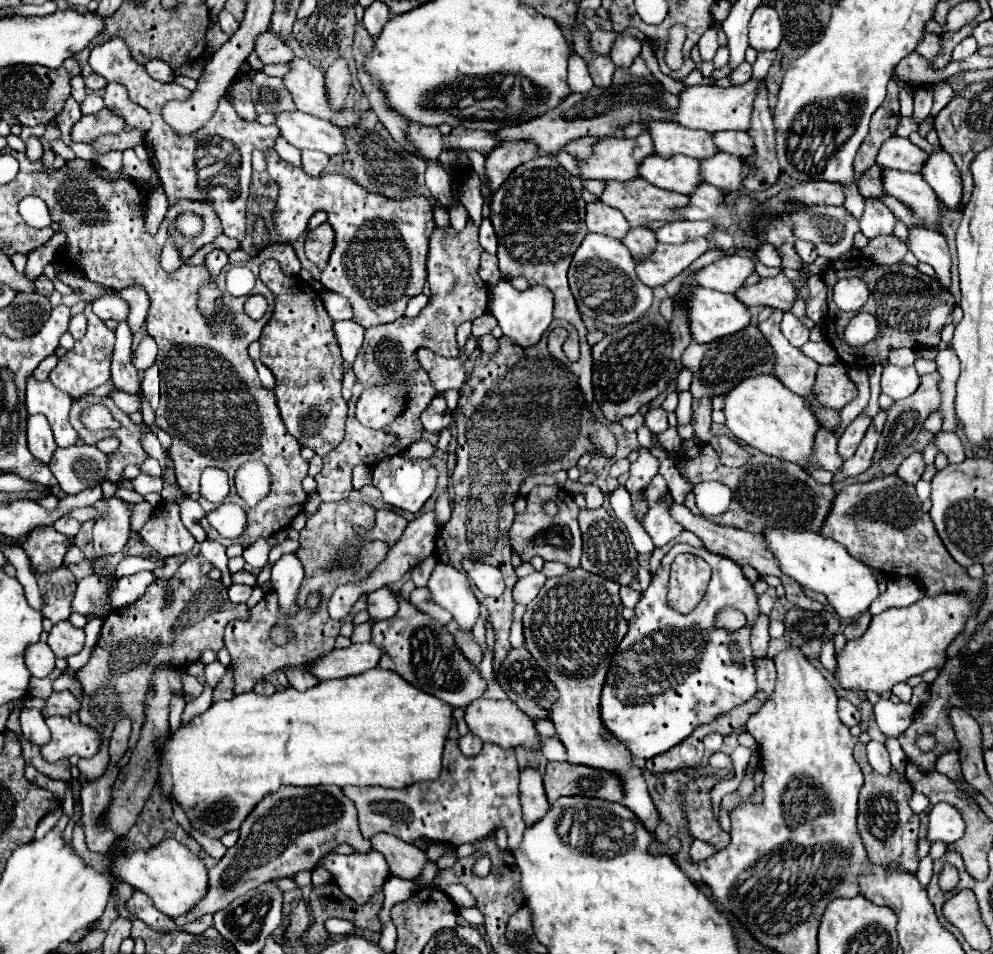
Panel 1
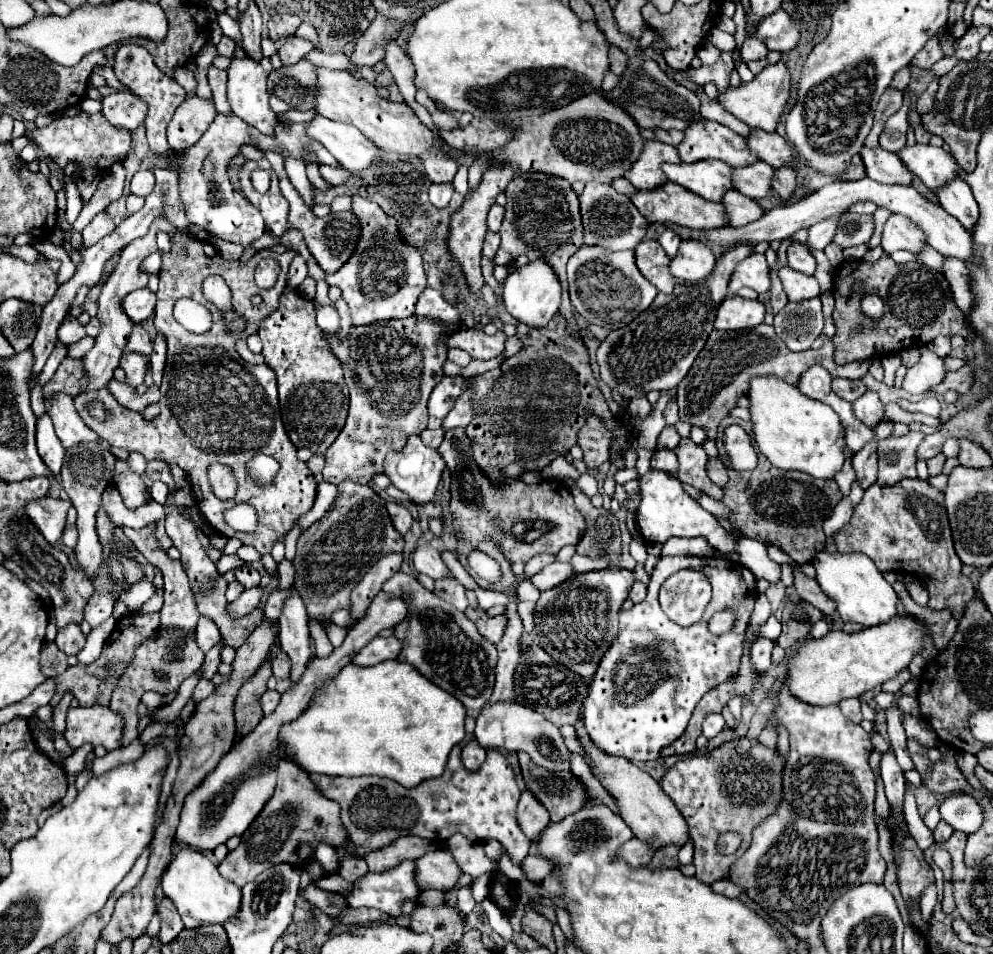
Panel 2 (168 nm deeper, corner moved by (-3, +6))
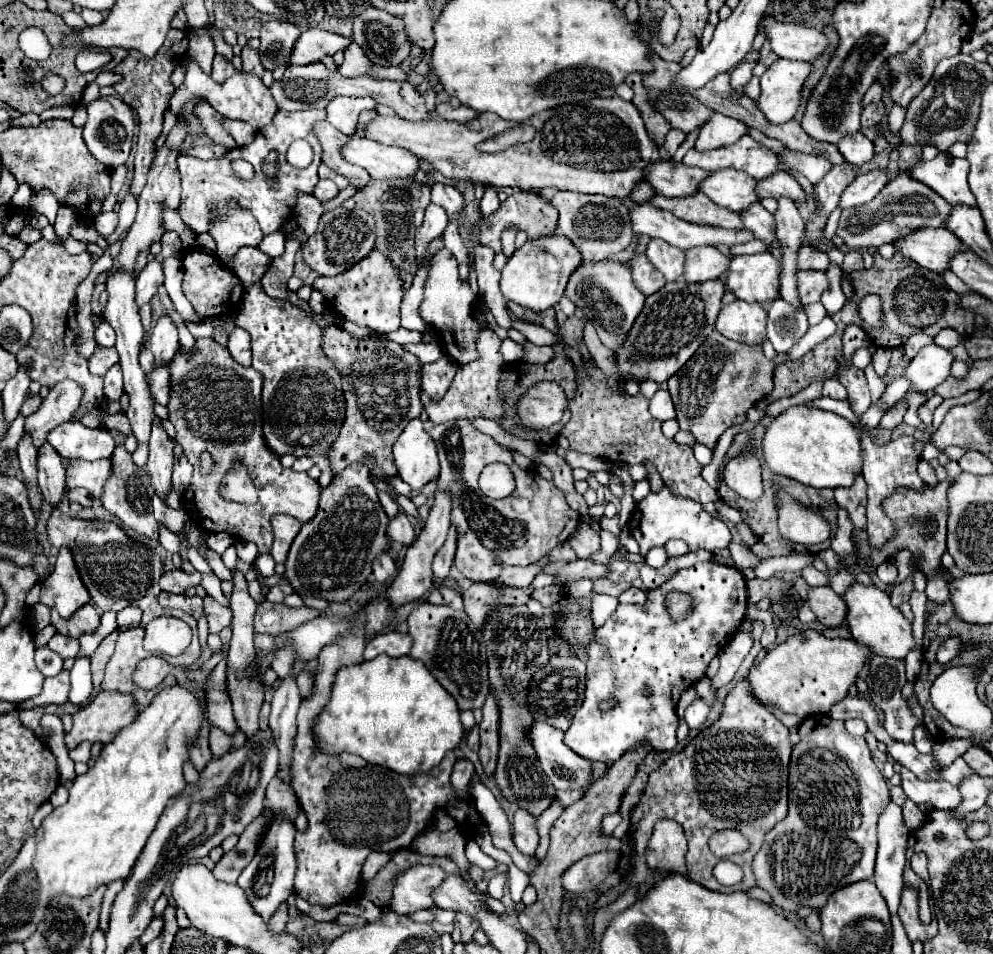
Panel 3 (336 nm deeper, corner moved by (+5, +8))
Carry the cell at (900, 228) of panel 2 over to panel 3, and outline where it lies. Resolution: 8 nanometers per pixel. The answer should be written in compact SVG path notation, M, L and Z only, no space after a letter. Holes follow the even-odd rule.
M919 228L909 236L893 240L897 252L933 272L949 268L949 256L959 248L959 238L947 228Z

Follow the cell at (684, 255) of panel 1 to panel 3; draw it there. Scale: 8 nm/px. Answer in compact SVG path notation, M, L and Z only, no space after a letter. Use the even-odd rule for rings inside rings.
M695 246L687 250L685 256L687 264L683 278L687 282L705 282L711 278L721 278L721 274L725 274L729 266L729 258L713 246Z

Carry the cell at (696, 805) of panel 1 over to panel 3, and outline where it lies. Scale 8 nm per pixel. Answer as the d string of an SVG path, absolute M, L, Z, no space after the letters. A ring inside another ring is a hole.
M743 676L735 688L725 698L725 710L721 718L707 730L703 730L691 744L681 752L671 754L657 770L649 774L649 784L641 796L639 806L631 814L631 840L637 850L635 876L631 876L631 886L639 886L639 896L643 896L653 884L649 868L643 860L647 840L651 836L655 822L659 818L671 818L679 822L685 830L689 850L687 850L687 878L693 882L719 892L739 892L755 886L755 876L751 872L751 860L761 848L763 836L779 820L787 816L787 766L791 756L789 730L783 726L751 692L747 676ZM723 828L735 828L749 840L749 850L735 854L731 860L743 868L745 876L741 884L723 886L715 880L713 868L719 858L707 846L713 832Z

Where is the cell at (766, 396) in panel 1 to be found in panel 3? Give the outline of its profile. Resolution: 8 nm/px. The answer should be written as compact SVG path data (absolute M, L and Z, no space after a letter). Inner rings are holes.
M791 406L785 412L781 412L777 418L773 418L773 422L767 426L763 434L761 446L763 446L763 458L775 474L793 478L813 488L851 486L855 474L861 470L861 450L859 450L859 438L855 426L833 412L825 412L811 406Z

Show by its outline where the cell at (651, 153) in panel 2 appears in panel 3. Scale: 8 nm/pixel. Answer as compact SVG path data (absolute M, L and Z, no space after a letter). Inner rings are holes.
M661 158L655 164L647 166L645 182L655 190L655 194L661 196L689 196L697 192L697 184L705 176L707 172L699 168L685 166L683 162L673 162L671 158Z

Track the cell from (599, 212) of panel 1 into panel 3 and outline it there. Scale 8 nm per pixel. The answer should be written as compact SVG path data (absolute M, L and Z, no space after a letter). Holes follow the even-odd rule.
M557 192L551 204L555 204L555 208L559 210L557 232L567 236L579 248L583 260L603 260L613 254L619 254L635 238L635 232L631 228L629 206L623 204L619 198L611 198L603 194Z

